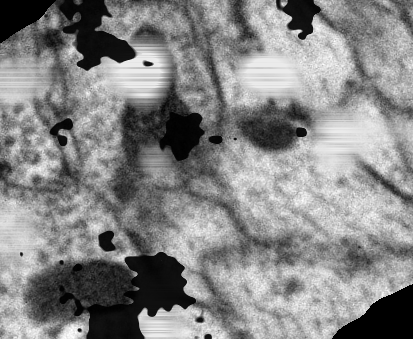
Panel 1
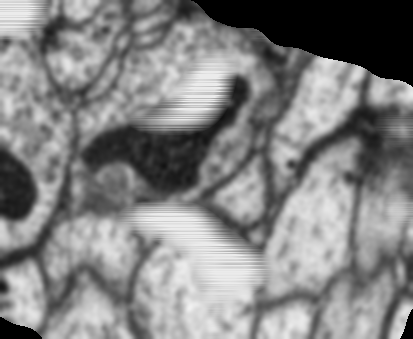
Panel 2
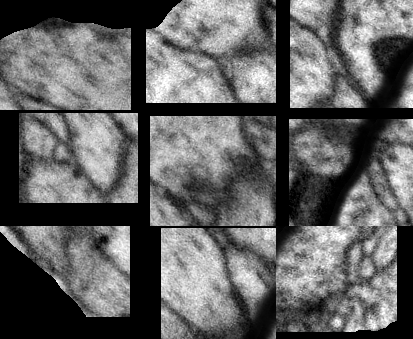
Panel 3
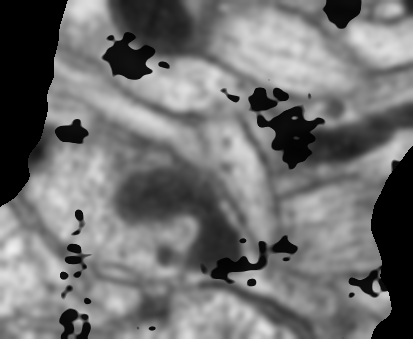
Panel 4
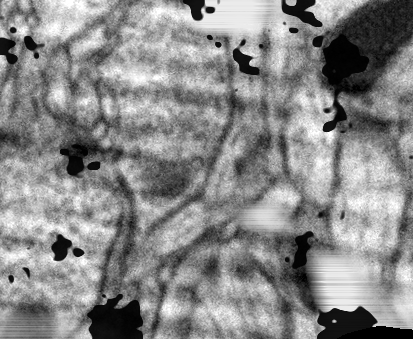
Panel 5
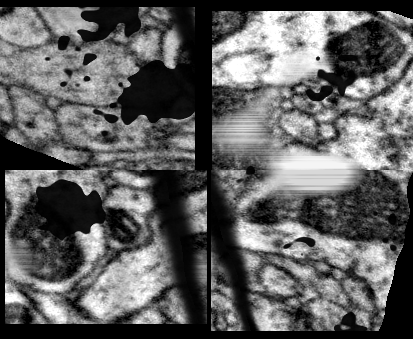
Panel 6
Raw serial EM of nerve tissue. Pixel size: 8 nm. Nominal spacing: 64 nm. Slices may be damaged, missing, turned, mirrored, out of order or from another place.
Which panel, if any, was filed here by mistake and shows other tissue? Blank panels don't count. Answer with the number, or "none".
6

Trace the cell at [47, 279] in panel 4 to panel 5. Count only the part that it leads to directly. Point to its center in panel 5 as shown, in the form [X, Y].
[83, 51]

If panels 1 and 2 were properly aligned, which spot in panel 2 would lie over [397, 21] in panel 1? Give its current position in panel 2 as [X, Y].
[391, 285]

